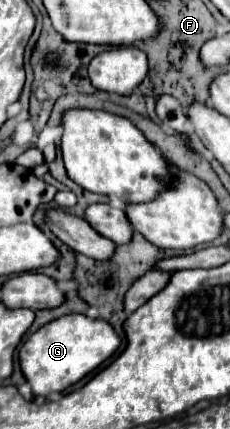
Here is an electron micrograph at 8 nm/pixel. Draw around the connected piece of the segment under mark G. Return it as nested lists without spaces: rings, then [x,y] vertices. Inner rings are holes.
[[[71,313],[35,331],[29,341],[25,341],[25,345],[21,347],[19,363],[25,379],[33,389],[33,395],[47,397],[53,391],[61,393],[69,385],[81,381],[87,373],[107,361],[119,349],[119,345],[121,339],[111,327],[111,323],[103,323],[103,319],[89,319],[81,313]]]

